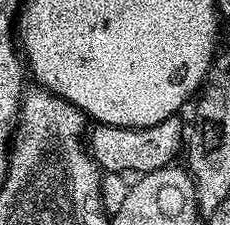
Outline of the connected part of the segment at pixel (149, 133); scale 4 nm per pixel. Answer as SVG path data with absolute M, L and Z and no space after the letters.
M174 115L142 129L120 129L117 125L94 124L87 133L89 156L97 164L97 168L105 173L140 175L159 171L174 164L177 152L180 154L186 144L187 125L181 119Z

